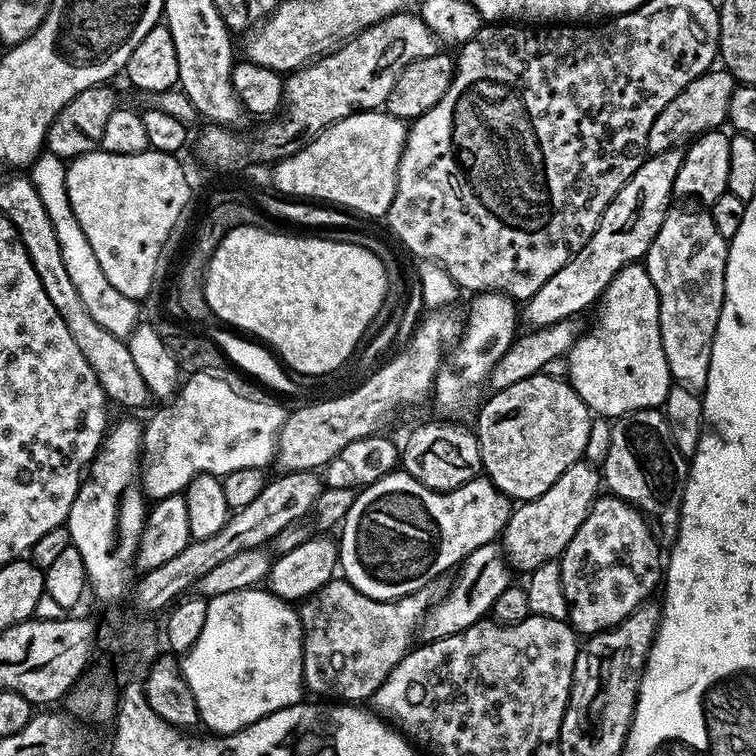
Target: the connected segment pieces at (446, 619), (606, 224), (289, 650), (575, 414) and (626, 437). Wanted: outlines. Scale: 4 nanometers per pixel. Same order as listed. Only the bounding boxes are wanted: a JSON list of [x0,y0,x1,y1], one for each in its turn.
[[418,542,513,641],[523,148,684,329],[179,587,304,733],[474,375,593,502],[602,408,689,549]]

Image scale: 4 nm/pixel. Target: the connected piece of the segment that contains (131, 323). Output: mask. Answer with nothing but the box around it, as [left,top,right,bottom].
[28,150,139,339]

